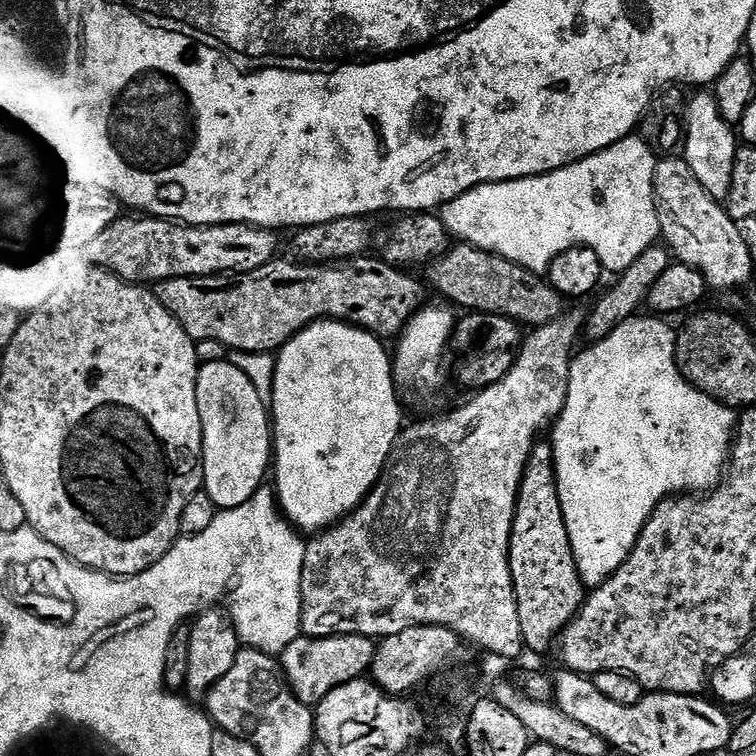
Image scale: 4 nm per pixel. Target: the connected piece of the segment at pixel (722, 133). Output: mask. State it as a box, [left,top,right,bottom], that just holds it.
[682,90,738,201]

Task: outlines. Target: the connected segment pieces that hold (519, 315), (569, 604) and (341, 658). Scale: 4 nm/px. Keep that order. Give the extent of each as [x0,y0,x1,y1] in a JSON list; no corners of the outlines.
[[426,243,566,329],[508,442,586,653],[282,634,377,706]]

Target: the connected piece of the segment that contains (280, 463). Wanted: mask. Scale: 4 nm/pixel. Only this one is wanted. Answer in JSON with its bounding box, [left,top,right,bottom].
[270,320,404,534]

